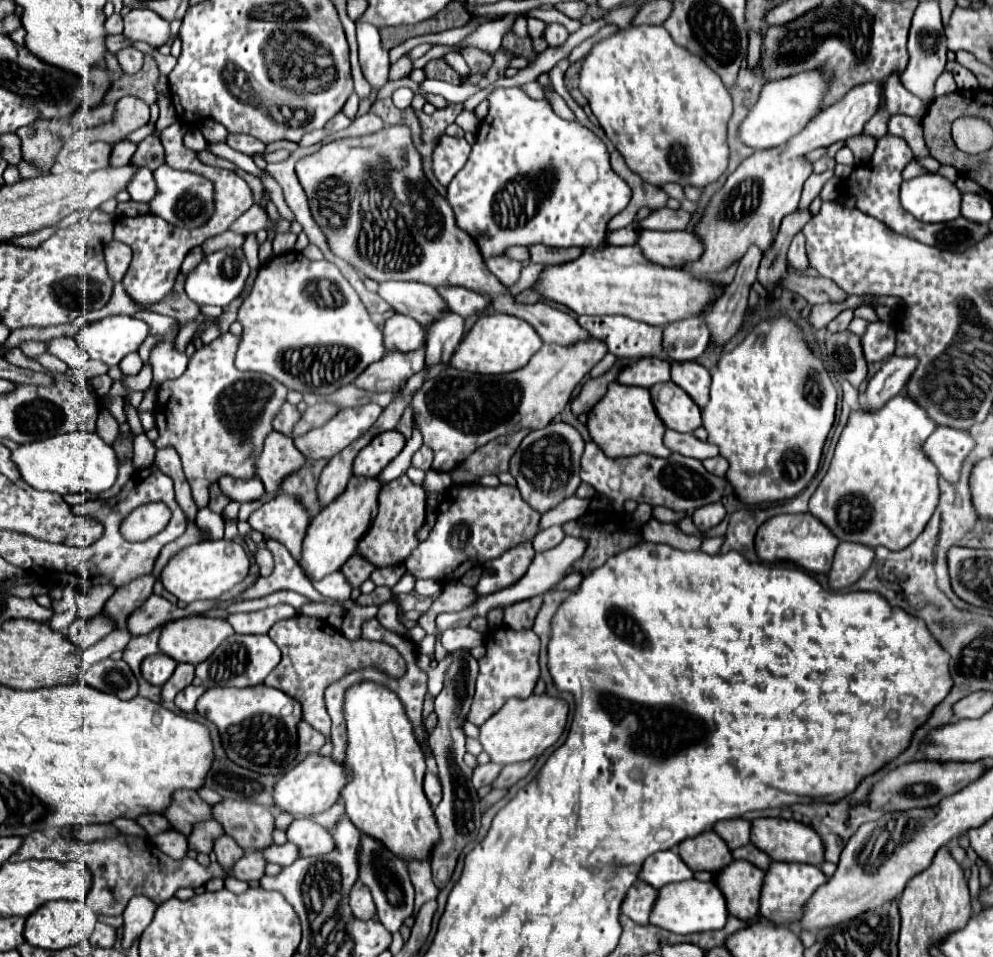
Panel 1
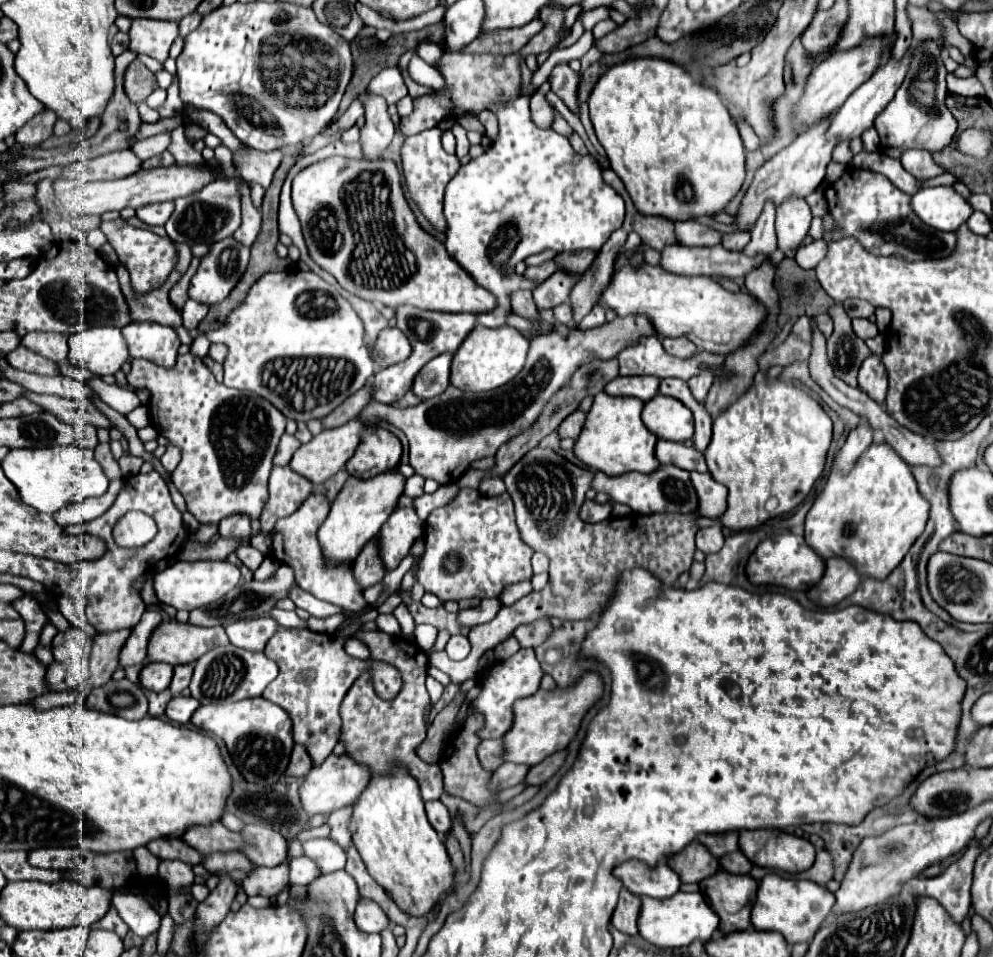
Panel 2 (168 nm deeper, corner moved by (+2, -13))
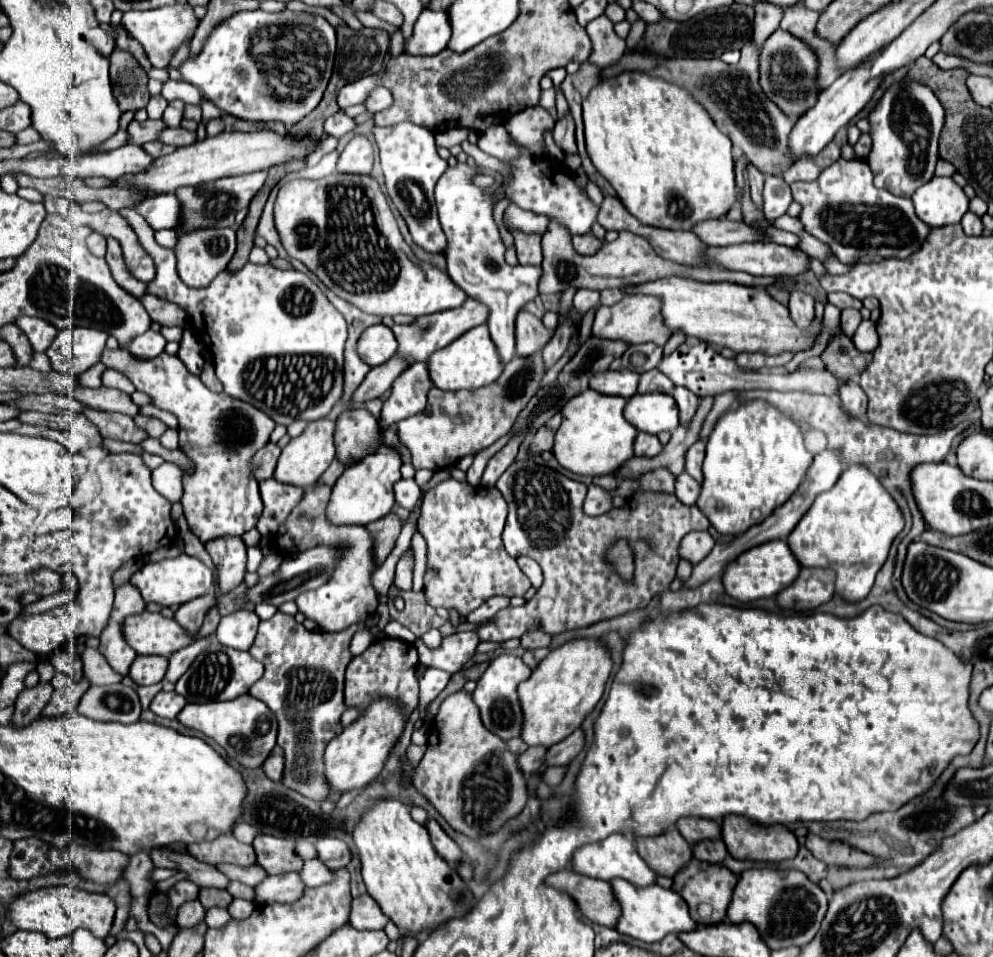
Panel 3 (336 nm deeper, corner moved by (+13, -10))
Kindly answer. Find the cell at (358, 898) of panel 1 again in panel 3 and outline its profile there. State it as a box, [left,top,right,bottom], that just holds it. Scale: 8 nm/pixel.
[350,895,388,931]

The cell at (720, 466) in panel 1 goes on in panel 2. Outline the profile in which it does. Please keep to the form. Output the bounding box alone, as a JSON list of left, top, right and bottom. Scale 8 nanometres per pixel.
[691,472,727,520]

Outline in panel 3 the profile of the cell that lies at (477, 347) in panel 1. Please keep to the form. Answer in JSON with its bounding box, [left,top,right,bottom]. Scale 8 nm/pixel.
[426,325,502,391]

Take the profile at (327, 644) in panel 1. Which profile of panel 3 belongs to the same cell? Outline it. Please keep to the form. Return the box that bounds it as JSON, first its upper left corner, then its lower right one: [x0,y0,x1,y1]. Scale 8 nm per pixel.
[250,611,356,801]

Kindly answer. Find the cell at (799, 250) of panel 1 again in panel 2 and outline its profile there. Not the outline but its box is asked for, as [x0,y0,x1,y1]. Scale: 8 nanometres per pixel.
[777,198,811,260]

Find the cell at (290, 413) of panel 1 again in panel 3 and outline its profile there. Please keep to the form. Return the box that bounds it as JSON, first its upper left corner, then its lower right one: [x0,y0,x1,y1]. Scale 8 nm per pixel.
[252,443,280,481]

